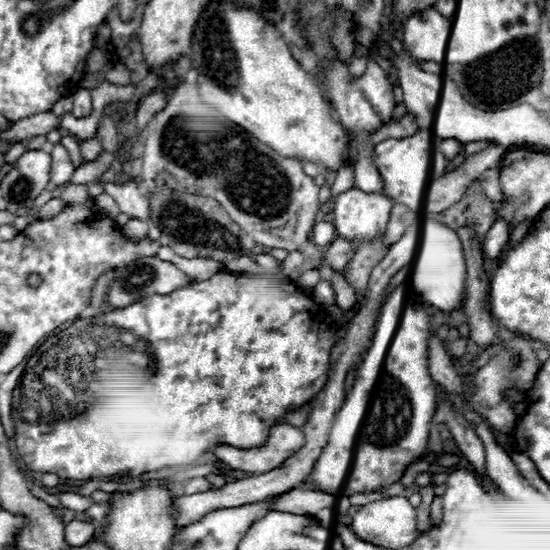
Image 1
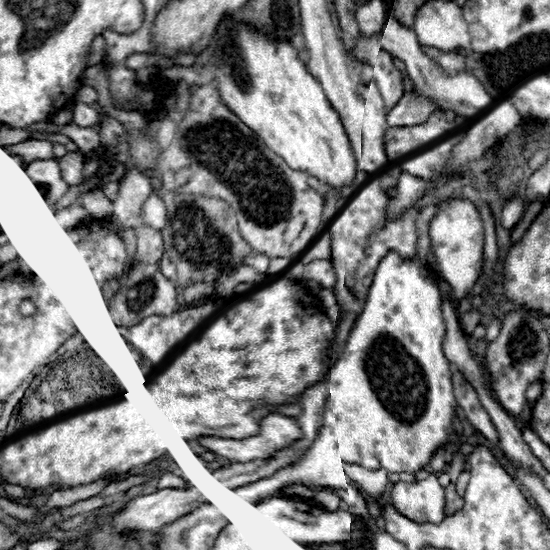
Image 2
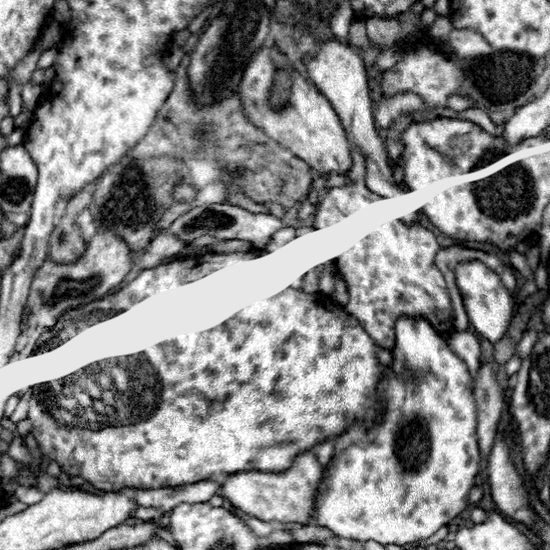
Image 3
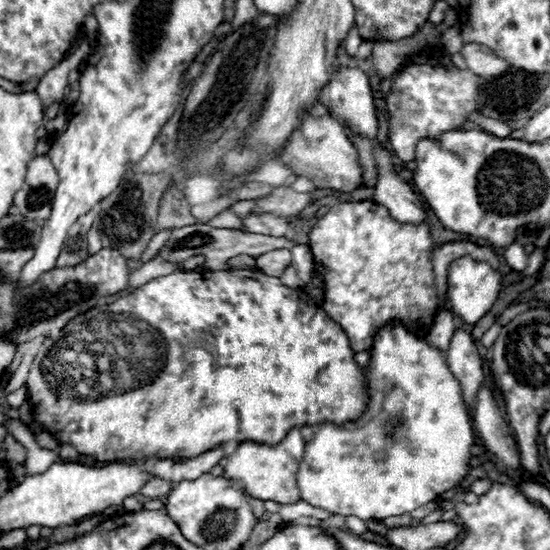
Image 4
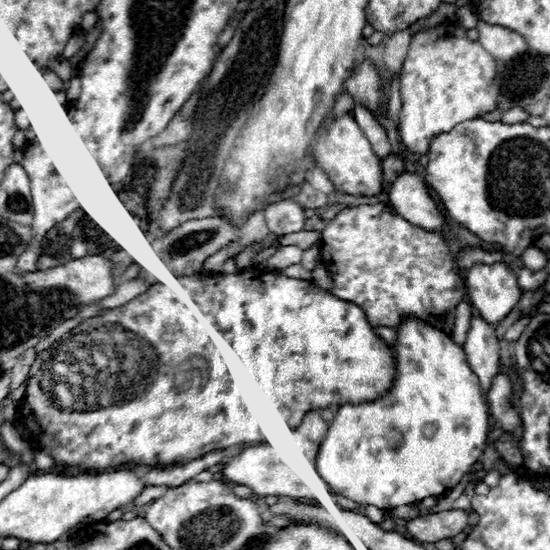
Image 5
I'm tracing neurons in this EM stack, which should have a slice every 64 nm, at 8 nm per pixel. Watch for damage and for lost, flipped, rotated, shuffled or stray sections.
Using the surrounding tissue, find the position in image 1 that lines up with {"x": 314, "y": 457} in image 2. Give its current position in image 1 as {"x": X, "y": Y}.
{"x": 317, "y": 470}

